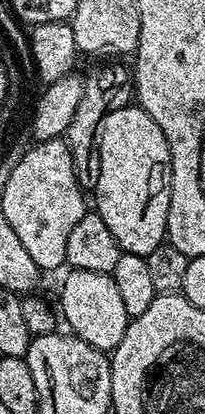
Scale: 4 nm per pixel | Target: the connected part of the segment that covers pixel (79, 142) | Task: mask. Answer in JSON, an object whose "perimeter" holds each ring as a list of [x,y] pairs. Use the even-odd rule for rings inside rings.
{"perimeter":[[[109,61],[106,67],[97,67],[90,75],[84,76],[85,88],[83,97],[75,109],[75,117],[71,117],[71,125],[65,130],[65,144],[71,149],[71,161],[75,165],[75,177],[79,181],[82,191],[96,192],[99,181],[99,153],[97,152],[97,137],[101,129],[103,117],[109,111],[120,107],[130,106],[135,95],[135,87],[131,82],[131,71],[120,67],[120,62]]]}

